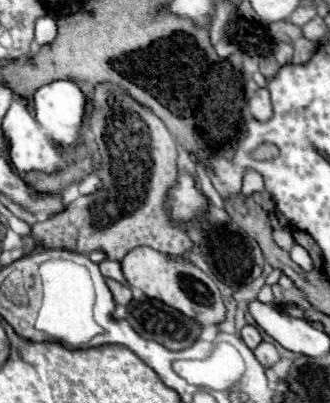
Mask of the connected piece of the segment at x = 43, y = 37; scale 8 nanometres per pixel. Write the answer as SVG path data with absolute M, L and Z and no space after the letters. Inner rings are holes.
M40 18L36 22L36 44L44 46L56 38L56 22L52 18Z

